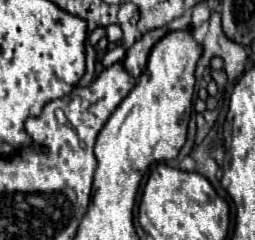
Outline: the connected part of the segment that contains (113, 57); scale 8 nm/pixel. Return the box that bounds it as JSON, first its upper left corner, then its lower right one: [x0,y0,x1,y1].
[103,46,127,68]

